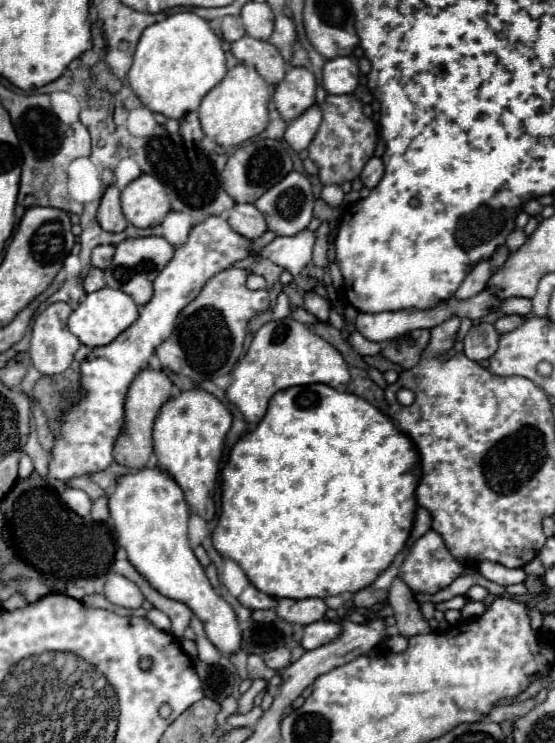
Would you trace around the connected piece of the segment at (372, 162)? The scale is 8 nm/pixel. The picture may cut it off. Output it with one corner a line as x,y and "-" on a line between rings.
371,157
371,159
367,161
367,165
363,167
363,171
361,171
361,181
363,181
365,187
373,189
373,187
381,181
383,173
385,173
383,161
381,161
379,157

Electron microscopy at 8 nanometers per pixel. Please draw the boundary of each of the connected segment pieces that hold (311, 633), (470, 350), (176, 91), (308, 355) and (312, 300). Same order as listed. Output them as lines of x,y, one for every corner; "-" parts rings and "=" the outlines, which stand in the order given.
315,621
315,623
309,623
305,627
301,645
307,651
309,649
317,649
317,647
321,647
325,643
331,643
337,637
337,631
341,631
341,627
335,621
=
479,323
479,325
473,325
467,337
463,339
465,343
463,351
473,361
489,359
497,351
497,341
499,341
499,333
495,331
495,327
489,323
=
179,11
169,15
167,19
149,25
135,49
133,65
129,71
129,85
139,97
139,101
155,113
165,115
167,119
181,119
189,111
197,111
201,99
225,77
225,53
221,49
221,39
213,33
209,23
191,11
=
285,317
281,321
265,323
255,335
243,359
237,361
231,371
231,385
225,391
229,403
233,403
247,423
259,423
267,411
267,403
273,393
295,385
325,383
329,387
349,383
349,369
341,353
319,335
311,333
307,325
=
313,291
305,293
305,311
309,311
317,321
327,323
329,321
329,305
323,297
319,297

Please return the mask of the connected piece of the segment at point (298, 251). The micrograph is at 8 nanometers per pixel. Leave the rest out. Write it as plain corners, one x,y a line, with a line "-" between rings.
305,229
295,237
277,237
273,243
261,251
263,257
271,259
291,275
299,275
311,263
311,251
315,243
315,233

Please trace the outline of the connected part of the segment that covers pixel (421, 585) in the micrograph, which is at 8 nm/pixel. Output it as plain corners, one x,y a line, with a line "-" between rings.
429,531
415,541
411,553
401,563
399,579
413,591
425,591
431,595
449,587
463,569
465,567
449,555
441,535

